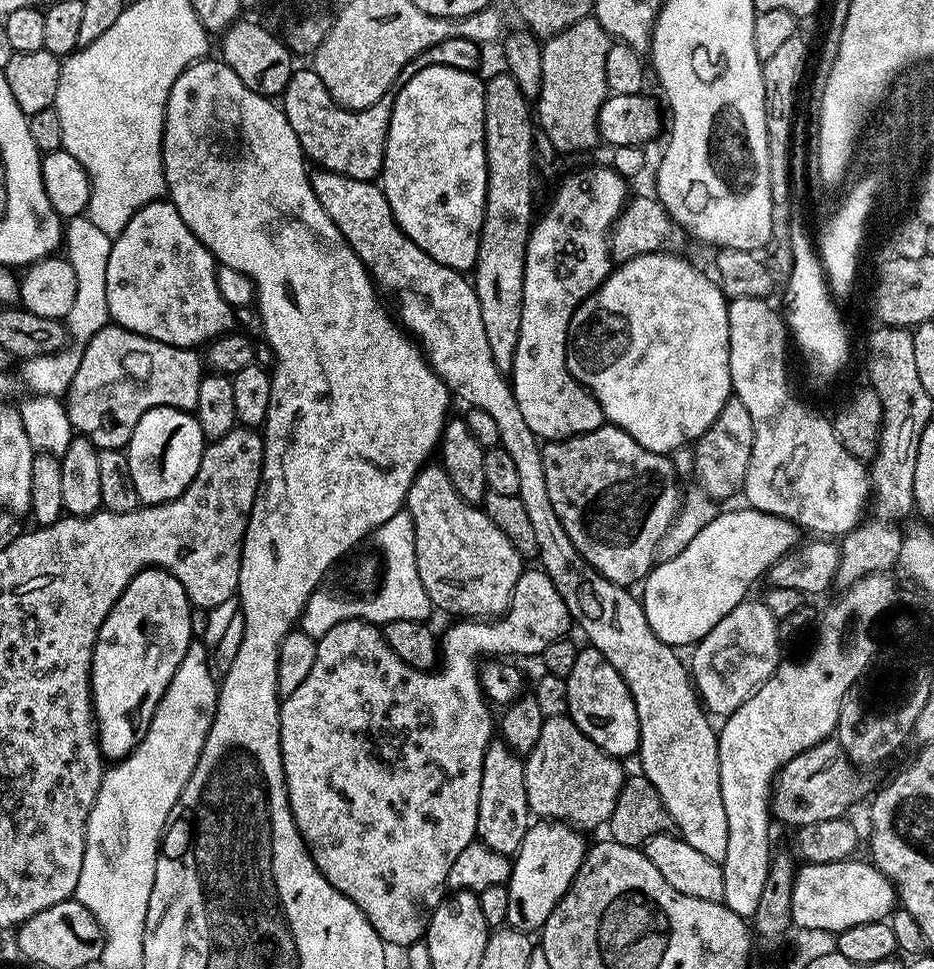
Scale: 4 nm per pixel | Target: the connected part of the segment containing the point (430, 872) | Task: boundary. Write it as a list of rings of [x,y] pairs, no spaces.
[[[539,567],[521,571],[518,582],[514,586],[514,594],[510,598],[508,611],[499,618],[460,618],[442,632],[442,663],[438,670],[431,672],[419,672],[410,666],[406,666],[382,642],[376,644],[368,640],[370,625],[365,620],[347,620],[334,630],[326,630],[326,634],[316,640],[316,653],[314,654],[314,666],[302,686],[294,690],[294,694],[283,697],[280,702],[280,753],[282,754],[282,770],[284,771],[284,785],[288,791],[288,805],[292,811],[292,821],[298,826],[304,845],[312,855],[312,860],[318,866],[318,870],[374,926],[374,930],[380,935],[385,945],[421,943],[428,931],[428,923],[446,895],[446,885],[450,866],[458,859],[458,854],[466,850],[477,839],[476,823],[478,822],[478,790],[482,790],[482,762],[486,758],[488,745],[494,739],[494,712],[480,689],[480,674],[478,665],[482,658],[517,658],[516,656],[539,657],[550,646],[550,642],[561,639],[564,632],[570,628],[570,617],[566,610],[566,602],[562,602],[562,594],[550,582],[548,575]]]

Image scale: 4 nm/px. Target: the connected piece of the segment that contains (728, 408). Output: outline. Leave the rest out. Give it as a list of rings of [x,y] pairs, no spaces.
[[[730,398],[726,406],[722,406],[722,414],[695,441],[696,469],[695,479],[701,488],[710,494],[713,500],[723,502],[727,496],[732,496],[741,491],[746,478],[746,466],[750,466],[750,454],[754,446],[754,422],[750,422],[750,410],[742,406],[742,402]]]

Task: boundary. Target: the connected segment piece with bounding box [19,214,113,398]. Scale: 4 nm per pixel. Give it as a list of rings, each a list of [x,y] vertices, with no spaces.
[[[88,215],[67,217],[62,228],[62,252],[74,266],[74,278],[78,281],[78,290],[74,293],[74,302],[70,306],[70,314],[66,317],[69,337],[75,342],[69,343],[54,354],[35,356],[23,361],[19,366],[20,376],[32,394],[47,394],[57,398],[67,393],[70,382],[74,382],[74,374],[78,374],[81,346],[87,344],[89,338],[98,330],[110,323],[110,302],[106,302],[106,262],[110,262],[110,250],[113,237],[108,236]]]

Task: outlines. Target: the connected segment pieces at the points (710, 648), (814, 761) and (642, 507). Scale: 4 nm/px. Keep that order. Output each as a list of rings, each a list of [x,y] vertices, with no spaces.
[[[749,598],[734,606],[734,610],[730,610],[730,614],[726,614],[726,618],[722,618],[722,622],[718,622],[718,626],[714,626],[714,630],[710,630],[710,634],[706,634],[691,649],[690,675],[705,709],[713,717],[720,716],[719,718],[727,718],[731,712],[738,710],[738,706],[742,706],[746,698],[753,696],[774,675],[776,668],[782,663],[780,651],[782,645],[778,621],[774,614],[770,614],[763,599]]]
[[[836,739],[818,742],[813,748],[790,758],[790,762],[782,766],[780,775],[772,786],[771,815],[779,823],[781,820],[782,823],[793,826],[841,819],[847,813],[844,811],[864,792],[864,784],[859,775],[861,773],[856,765],[848,763],[848,756]]]
[[[607,422],[598,430],[568,436],[564,440],[550,440],[541,447],[542,467],[546,474],[546,491],[558,522],[570,534],[570,542],[582,558],[602,578],[625,586],[639,585],[657,563],[656,547],[662,534],[674,522],[682,499],[682,480],[675,472],[671,459],[663,452],[638,446],[626,430]]]

